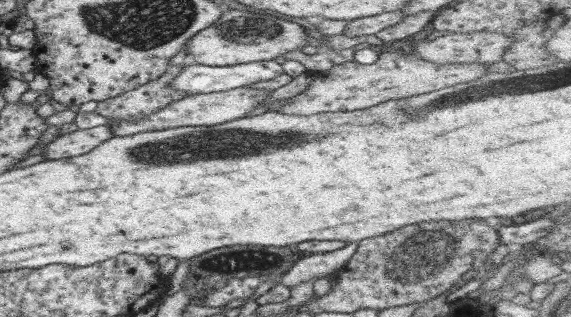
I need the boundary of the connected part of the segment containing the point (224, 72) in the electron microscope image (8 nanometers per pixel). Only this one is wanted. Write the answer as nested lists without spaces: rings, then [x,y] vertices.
[[[274,60],[223,67],[209,67],[187,62],[179,71],[179,75],[175,75],[173,81],[169,81],[169,86],[175,90],[185,91],[185,95],[213,93],[259,83],[259,81],[269,81],[281,73],[283,73],[281,64],[277,64]]]

